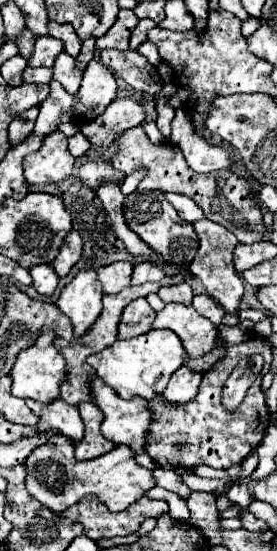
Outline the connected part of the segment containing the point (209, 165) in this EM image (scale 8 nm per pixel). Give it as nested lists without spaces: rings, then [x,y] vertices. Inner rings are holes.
[[[177,109],[171,123],[171,143],[179,145],[189,167],[197,173],[209,173],[217,169],[231,169],[235,165],[233,153],[223,145],[211,145],[191,125],[191,117],[185,109]]]

